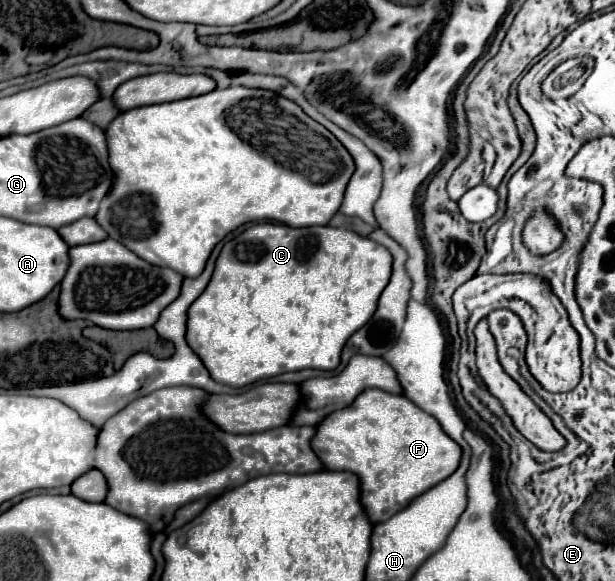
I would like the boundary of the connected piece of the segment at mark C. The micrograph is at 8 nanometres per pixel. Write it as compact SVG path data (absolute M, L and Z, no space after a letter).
M255 224L223 246L209 286L189 308L187 344L201 356L213 380L235 388L291 370L333 370L339 366L347 338L377 310L377 298L389 282L391 266L393 258L385 246L347 228Z

